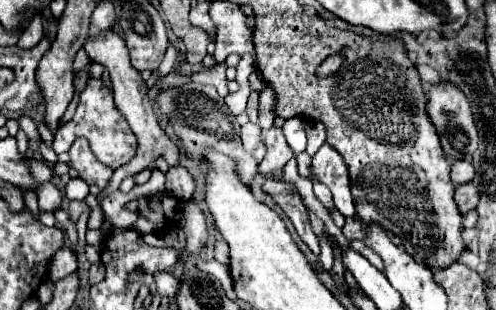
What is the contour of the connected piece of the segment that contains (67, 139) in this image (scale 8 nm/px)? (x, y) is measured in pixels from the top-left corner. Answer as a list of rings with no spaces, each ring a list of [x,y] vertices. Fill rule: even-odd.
[[[94,77],[88,79],[84,91],[78,95],[78,105],[76,105],[76,113],[74,113],[72,121],[64,123],[56,131],[52,148],[58,154],[67,152],[78,137],[86,137],[96,159],[100,163],[108,163],[112,169],[126,165],[136,155],[138,141],[136,141],[134,133],[130,133],[130,127],[126,125],[126,119],[122,117],[122,113],[118,113],[118,109],[114,109],[112,89],[104,79],[94,79]]]

